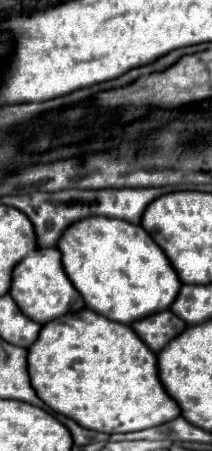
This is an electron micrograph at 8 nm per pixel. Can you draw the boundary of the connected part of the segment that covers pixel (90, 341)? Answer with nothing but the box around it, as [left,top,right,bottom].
[28,310,180,434]

